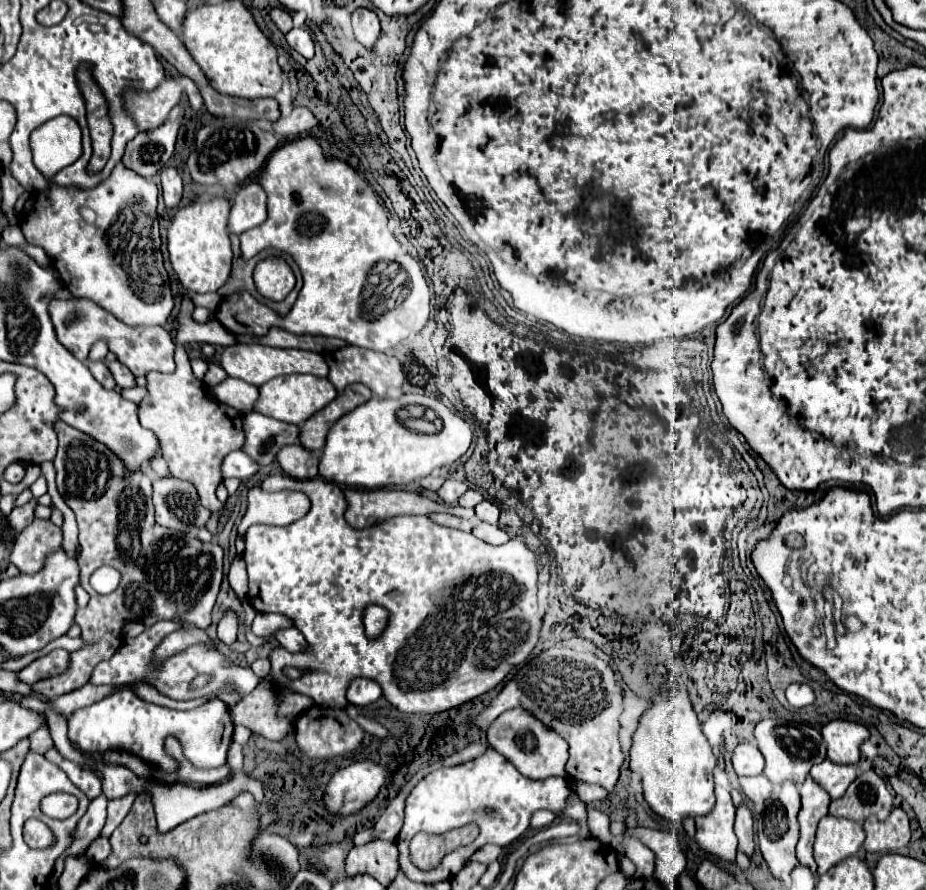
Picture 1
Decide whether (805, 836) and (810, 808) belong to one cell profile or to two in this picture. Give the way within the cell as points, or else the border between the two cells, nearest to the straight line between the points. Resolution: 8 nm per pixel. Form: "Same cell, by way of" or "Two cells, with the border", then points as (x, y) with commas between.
Same cell, by way of (804, 822)

